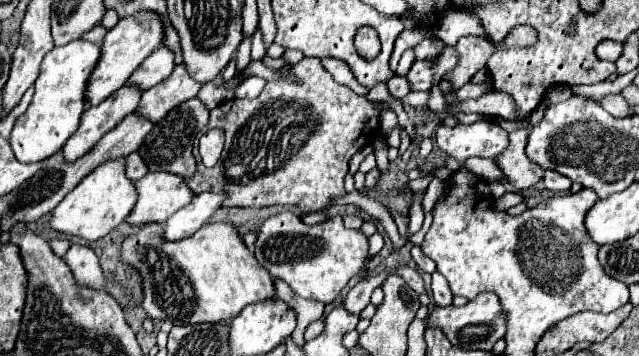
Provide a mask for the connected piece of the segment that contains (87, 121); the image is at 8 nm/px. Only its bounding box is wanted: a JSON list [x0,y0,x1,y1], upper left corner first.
[63,86,141,162]

